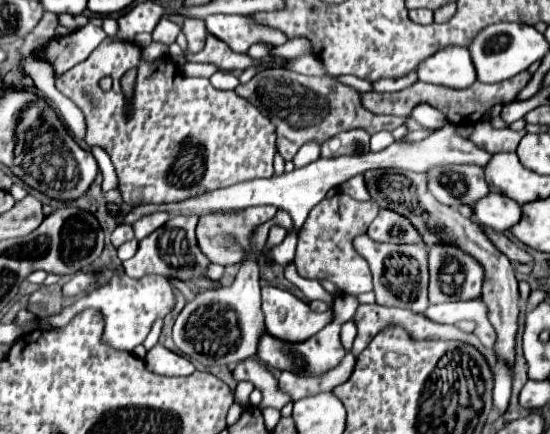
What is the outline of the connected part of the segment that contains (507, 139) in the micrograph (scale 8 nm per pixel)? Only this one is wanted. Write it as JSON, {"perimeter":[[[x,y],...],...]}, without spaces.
{"perimeter":[[[480,120],[476,126],[474,126],[474,132],[470,136],[470,140],[484,148],[486,152],[494,154],[494,152],[514,152],[518,142],[522,140],[522,136],[526,134],[526,128],[520,130],[520,132],[514,132],[510,128],[504,128],[504,130],[496,130],[490,126],[488,120]]]}

